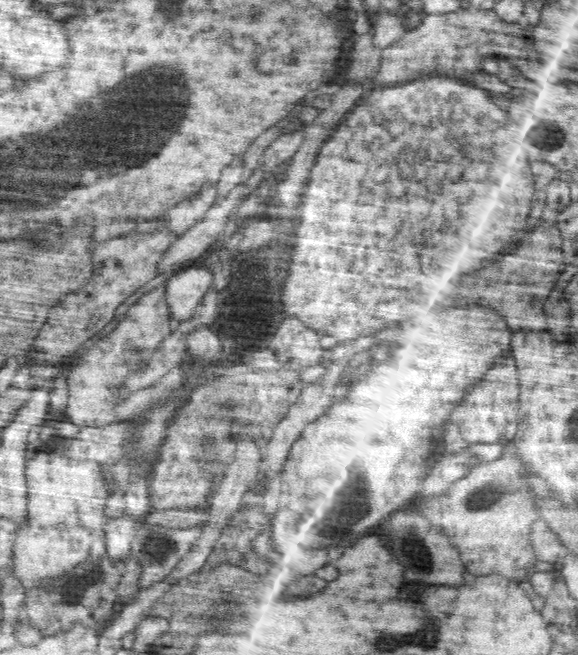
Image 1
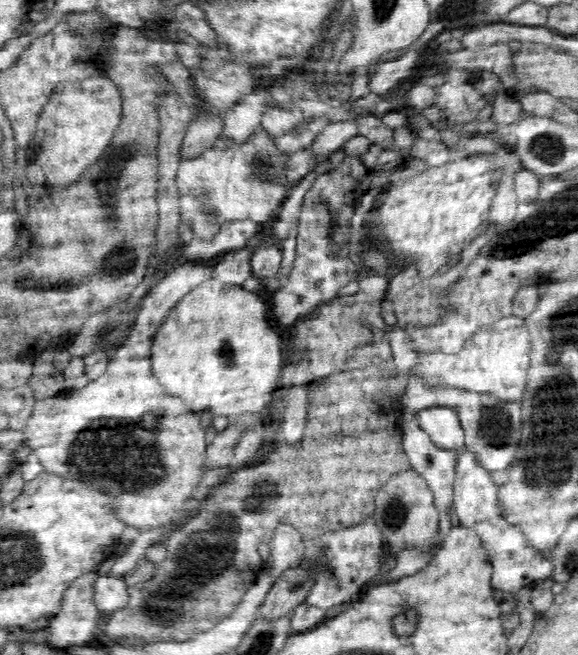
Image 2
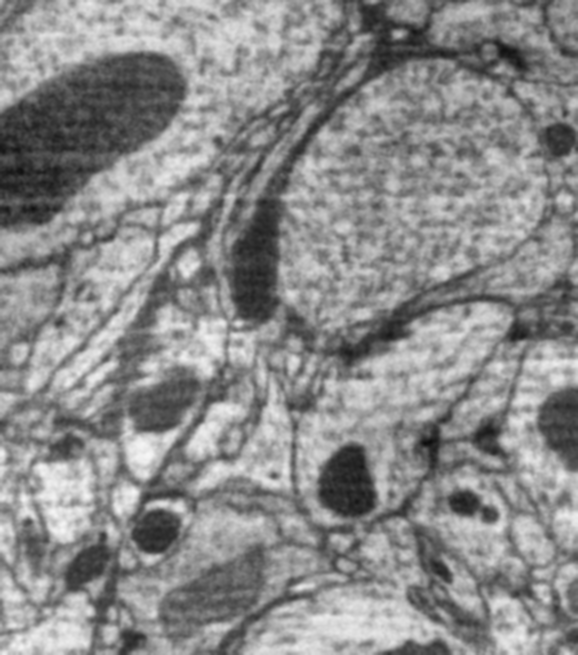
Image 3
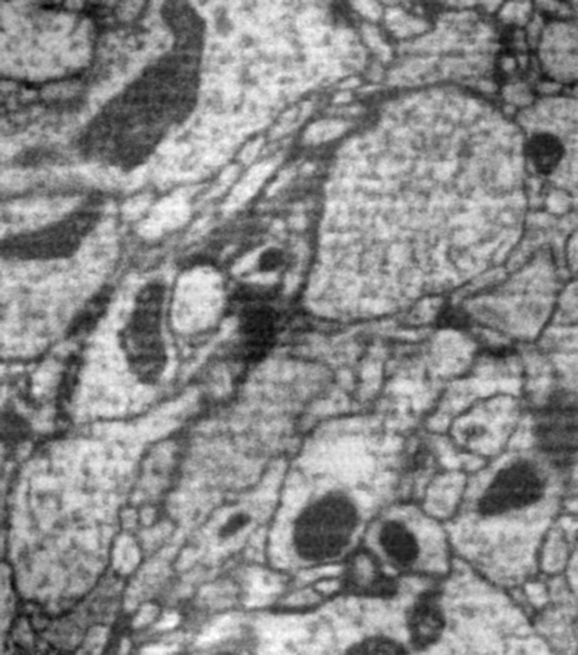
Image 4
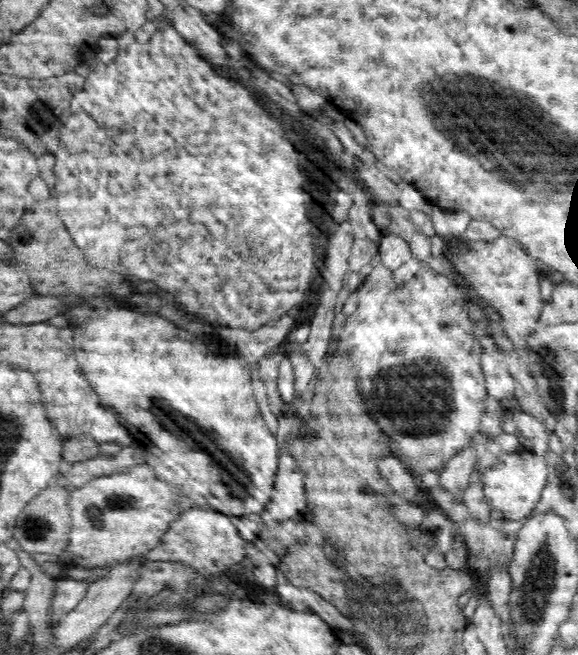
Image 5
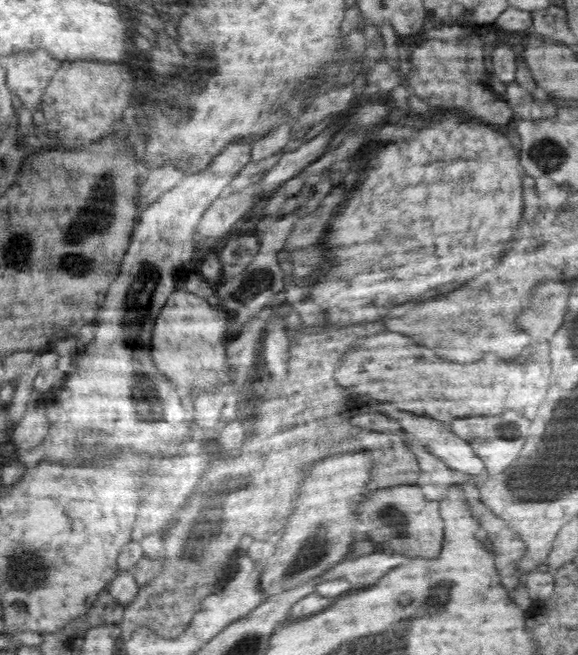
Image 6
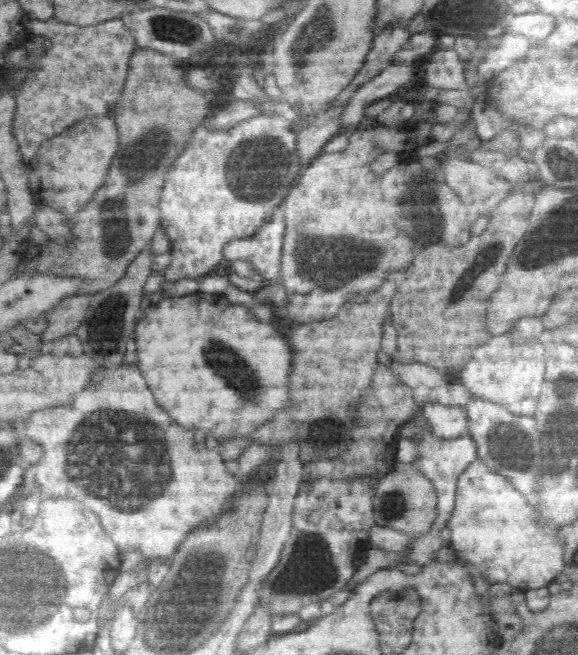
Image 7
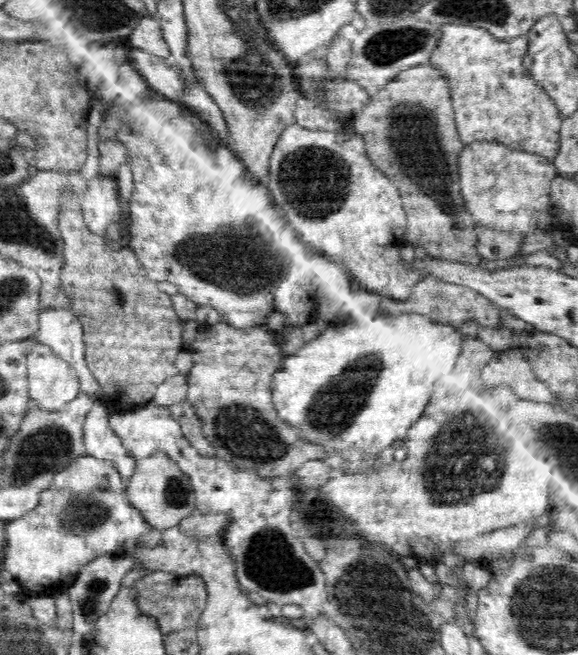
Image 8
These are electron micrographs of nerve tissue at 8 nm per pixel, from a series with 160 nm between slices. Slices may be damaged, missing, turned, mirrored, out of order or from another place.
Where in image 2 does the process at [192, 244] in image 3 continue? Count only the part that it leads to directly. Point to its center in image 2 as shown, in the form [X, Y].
[219, 346]

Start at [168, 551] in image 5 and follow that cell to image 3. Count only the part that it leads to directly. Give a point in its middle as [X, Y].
[376, 630]

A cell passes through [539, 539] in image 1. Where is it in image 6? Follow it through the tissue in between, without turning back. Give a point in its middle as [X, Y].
[566, 548]

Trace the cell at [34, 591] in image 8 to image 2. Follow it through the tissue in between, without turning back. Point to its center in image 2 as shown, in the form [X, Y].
[514, 565]

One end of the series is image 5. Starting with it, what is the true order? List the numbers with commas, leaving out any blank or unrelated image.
5, 3, 1, 4, 6, 2, 7, 8

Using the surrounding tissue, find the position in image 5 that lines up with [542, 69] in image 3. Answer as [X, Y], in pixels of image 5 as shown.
[55, 65]

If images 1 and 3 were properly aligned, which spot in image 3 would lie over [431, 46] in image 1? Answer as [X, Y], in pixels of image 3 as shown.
[438, 43]

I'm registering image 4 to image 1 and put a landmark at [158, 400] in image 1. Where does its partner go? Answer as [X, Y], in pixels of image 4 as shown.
[161, 393]

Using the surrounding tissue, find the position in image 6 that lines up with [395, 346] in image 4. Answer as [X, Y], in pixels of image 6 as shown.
[388, 349]

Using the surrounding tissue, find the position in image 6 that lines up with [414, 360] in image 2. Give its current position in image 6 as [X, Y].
[413, 369]

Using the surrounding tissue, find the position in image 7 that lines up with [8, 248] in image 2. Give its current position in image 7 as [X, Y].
[2, 242]

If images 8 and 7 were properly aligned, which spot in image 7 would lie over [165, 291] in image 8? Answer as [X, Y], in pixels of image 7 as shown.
[412, 288]

